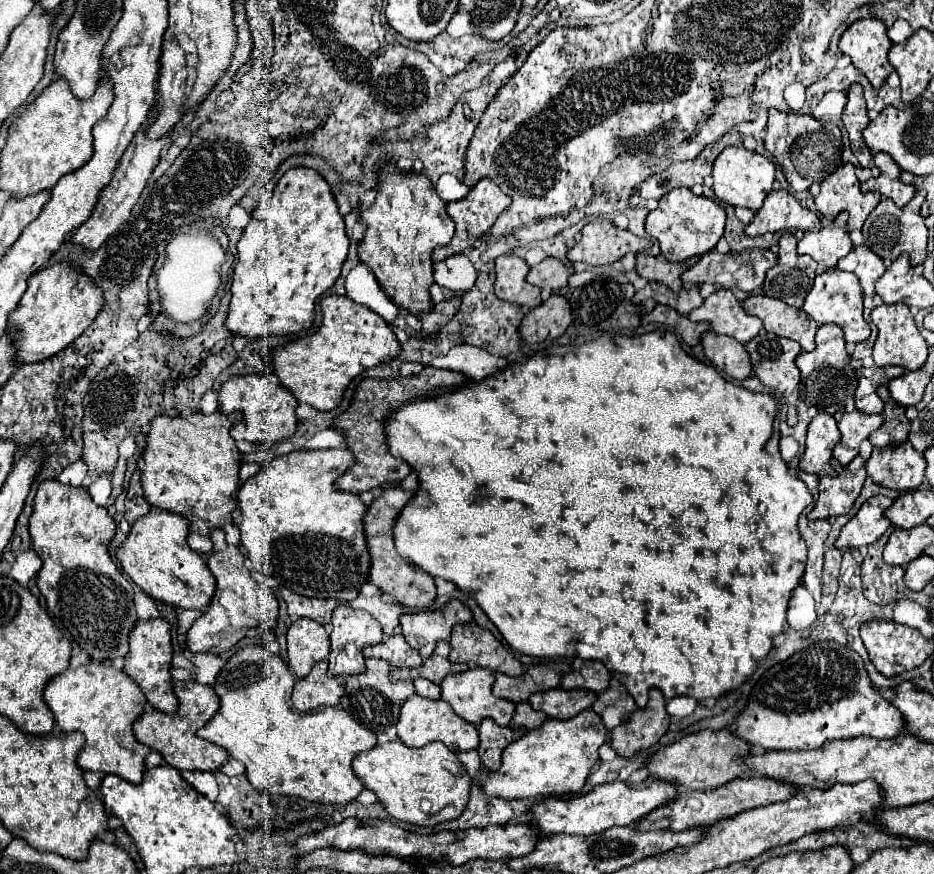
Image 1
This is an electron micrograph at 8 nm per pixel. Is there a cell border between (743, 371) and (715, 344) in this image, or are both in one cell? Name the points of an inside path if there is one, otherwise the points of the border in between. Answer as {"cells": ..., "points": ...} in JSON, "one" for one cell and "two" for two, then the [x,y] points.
{"cells":"one","points":[[730,358]]}

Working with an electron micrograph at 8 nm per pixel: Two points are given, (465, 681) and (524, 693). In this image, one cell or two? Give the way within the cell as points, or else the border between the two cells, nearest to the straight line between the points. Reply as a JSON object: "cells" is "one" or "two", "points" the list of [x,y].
{"cells":"two","points":[[495,673],[495,682],[492,688],[492,692],[495,694],[495,697],[511,700],[512,702],[516,703]]}

